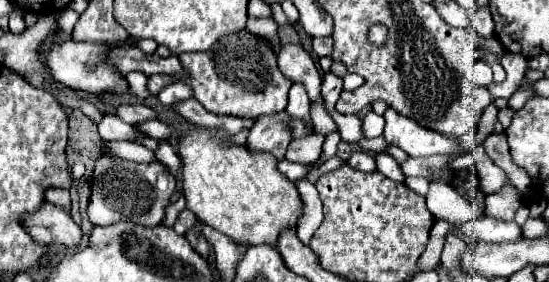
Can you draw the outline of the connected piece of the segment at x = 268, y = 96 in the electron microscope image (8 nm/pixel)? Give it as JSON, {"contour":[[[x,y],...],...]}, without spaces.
{"contour":[[[248,31],[236,35],[226,35],[206,53],[184,53],[180,61],[186,69],[184,79],[174,79],[170,75],[152,75],[148,77],[148,89],[152,95],[158,95],[166,85],[182,81],[188,83],[194,91],[194,97],[204,105],[206,111],[216,115],[236,115],[256,119],[260,115],[280,113],[288,105],[288,91],[292,81],[286,79],[278,65],[276,55],[262,39],[256,39]]]}

